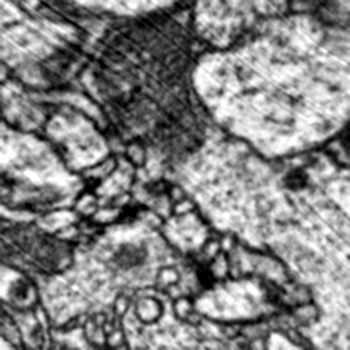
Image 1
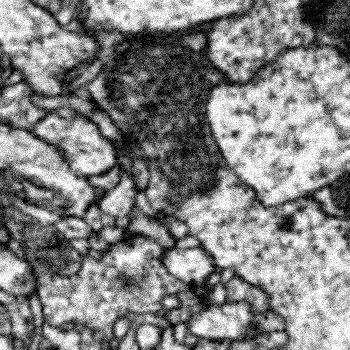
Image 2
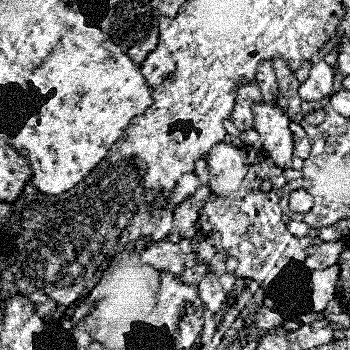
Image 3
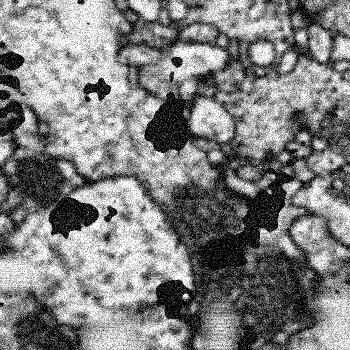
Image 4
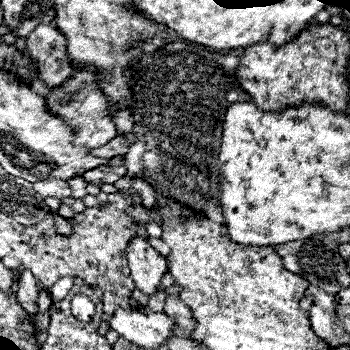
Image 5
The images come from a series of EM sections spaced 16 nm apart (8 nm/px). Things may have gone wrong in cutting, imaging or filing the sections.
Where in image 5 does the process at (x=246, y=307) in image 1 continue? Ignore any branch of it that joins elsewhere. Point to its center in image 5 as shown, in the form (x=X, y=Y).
(x=144, y=330)

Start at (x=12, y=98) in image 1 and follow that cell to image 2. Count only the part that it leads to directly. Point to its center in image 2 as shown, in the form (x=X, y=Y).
(x=14, y=100)

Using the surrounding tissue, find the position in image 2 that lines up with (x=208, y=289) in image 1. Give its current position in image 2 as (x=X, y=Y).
(x=207, y=312)

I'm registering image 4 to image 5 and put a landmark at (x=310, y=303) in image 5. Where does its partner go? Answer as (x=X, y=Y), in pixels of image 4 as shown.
(x=38, y=131)

